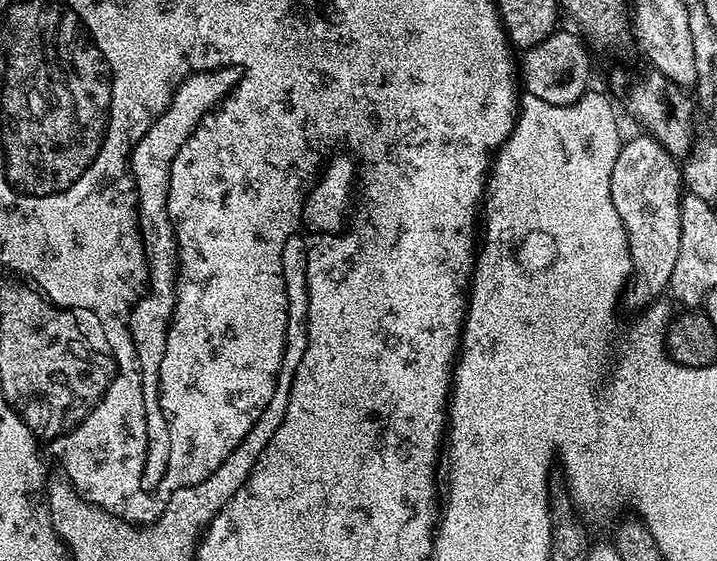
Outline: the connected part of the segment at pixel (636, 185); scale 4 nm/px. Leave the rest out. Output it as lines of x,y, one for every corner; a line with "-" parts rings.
647,134
639,135
633,140
625,139
620,145
618,158
614,158
614,166
610,170
610,198
626,230
634,273
622,293
622,302
630,308
644,310
651,305
648,304
651,300
658,299
662,294
665,295
670,274
674,274
674,261
678,258
678,238
680,237
682,168
677,157
667,152
655,138

